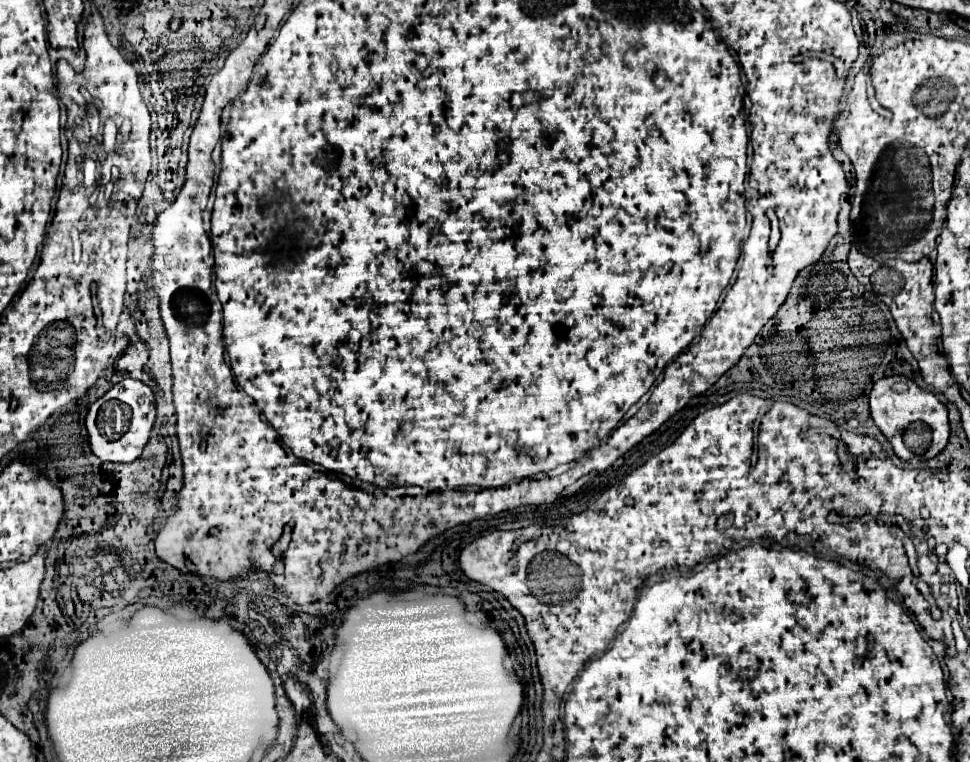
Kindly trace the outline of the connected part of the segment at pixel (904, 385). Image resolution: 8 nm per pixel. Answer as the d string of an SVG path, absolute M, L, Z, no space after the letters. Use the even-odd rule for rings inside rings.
M884 377L880 381L874 383L872 391L870 391L870 415L874 419L874 423L878 425L878 429L884 433L884 437L892 443L894 453L902 459L908 461L910 457L918 457L918 459L930 459L934 455L938 455L944 445L948 443L948 411L946 407L936 399L936 395L922 391L912 379L904 379L904 377ZM914 423L924 423L930 427L932 439L930 445L922 451L922 453L914 453L910 451L908 445L904 445L902 441L902 433L910 433Z

